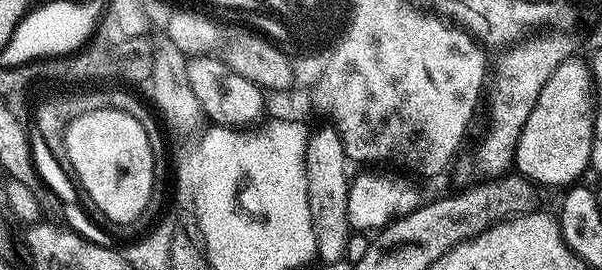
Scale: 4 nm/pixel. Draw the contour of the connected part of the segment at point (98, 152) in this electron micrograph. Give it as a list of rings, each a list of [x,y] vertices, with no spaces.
[[[97,109],[96,112],[81,113],[67,124],[63,135],[63,144],[67,150],[67,163],[81,188],[82,194],[91,198],[91,203],[111,222],[111,225],[132,223],[141,217],[149,205],[153,193],[153,150],[145,137],[145,130],[134,117],[117,109]]]

